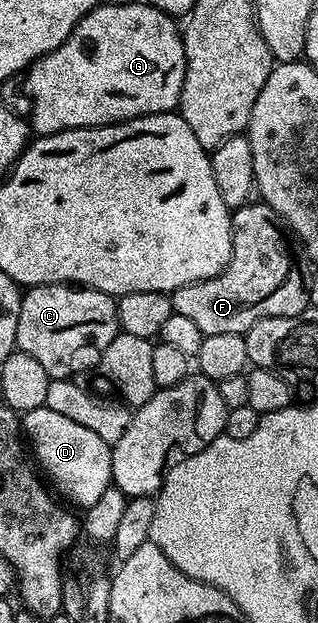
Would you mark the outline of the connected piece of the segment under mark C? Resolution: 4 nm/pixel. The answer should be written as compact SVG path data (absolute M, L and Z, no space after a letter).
M45 283L23 294L20 321L16 321L16 347L36 357L51 379L78 377L89 367L97 368L104 349L119 334L118 305L113 295L64 283Z

